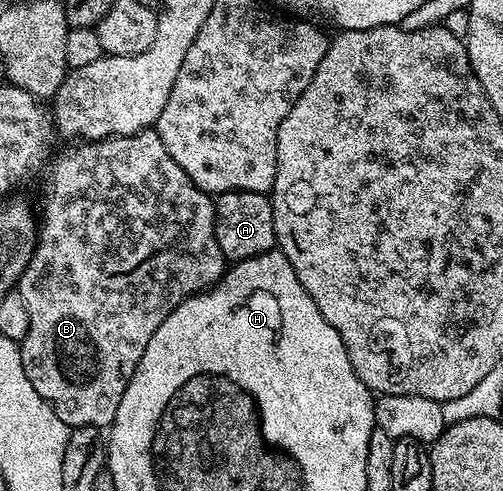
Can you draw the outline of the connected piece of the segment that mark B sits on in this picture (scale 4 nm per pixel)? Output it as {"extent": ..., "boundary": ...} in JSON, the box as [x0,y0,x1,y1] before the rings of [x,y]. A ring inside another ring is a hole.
{"extent":[18,130,226,429],"boundary":[[[154,130],[135,132],[129,136],[108,136],[104,140],[80,142],[69,156],[64,156],[52,168],[48,176],[48,201],[44,204],[44,220],[42,216],[42,235],[37,239],[36,250],[18,281],[18,290],[22,298],[26,298],[26,311],[30,314],[30,330],[26,330],[26,338],[19,341],[22,354],[22,366],[26,370],[26,378],[30,378],[30,386],[38,390],[40,397],[47,402],[62,418],[69,429],[99,428],[107,429],[118,414],[118,402],[122,402],[122,394],[126,394],[126,386],[142,358],[142,350],[146,350],[146,342],[162,326],[172,309],[178,307],[183,300],[207,292],[213,284],[220,281],[226,271],[226,261],[218,246],[216,237],[216,205],[209,193],[199,188],[191,178],[170,158],[166,146],[162,146],[162,138]]]}

